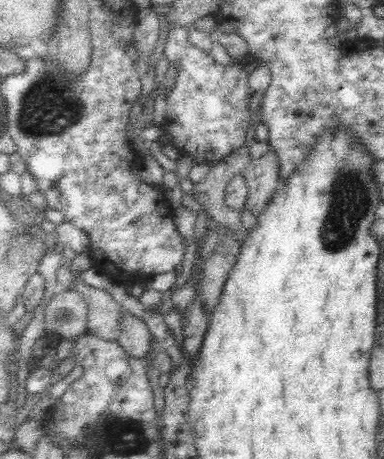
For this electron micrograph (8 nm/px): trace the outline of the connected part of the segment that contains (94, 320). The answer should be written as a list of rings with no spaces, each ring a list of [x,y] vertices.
[[[74,273],[70,290],[78,292],[88,307],[86,332],[107,341],[116,341],[120,334],[123,306],[113,300],[108,292],[96,289]]]

